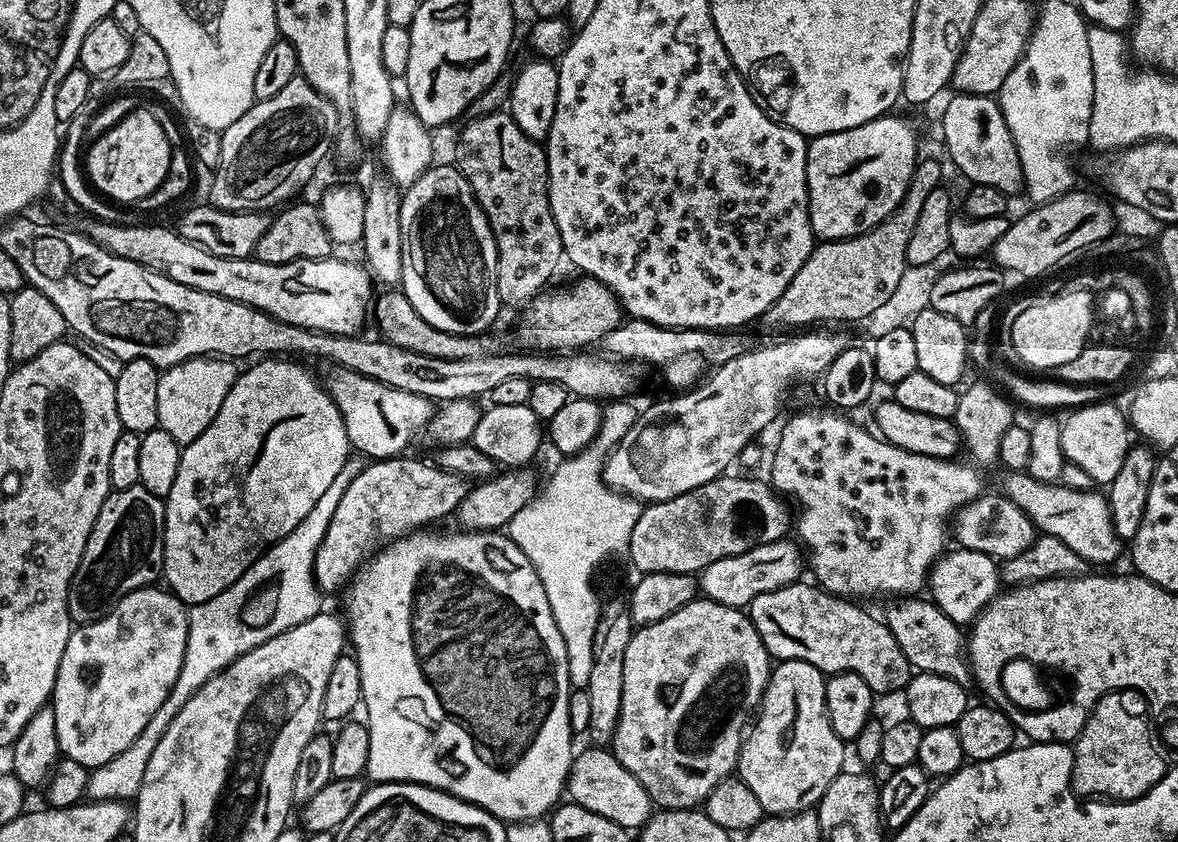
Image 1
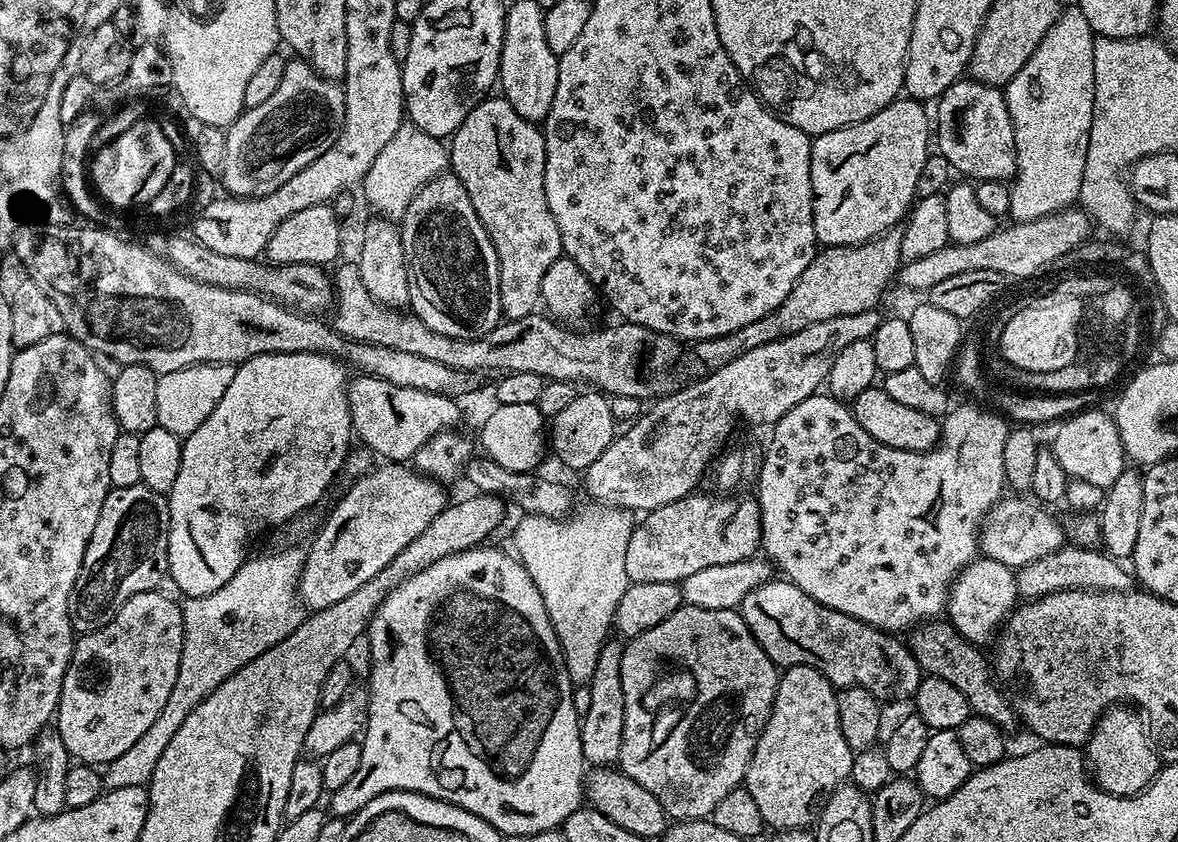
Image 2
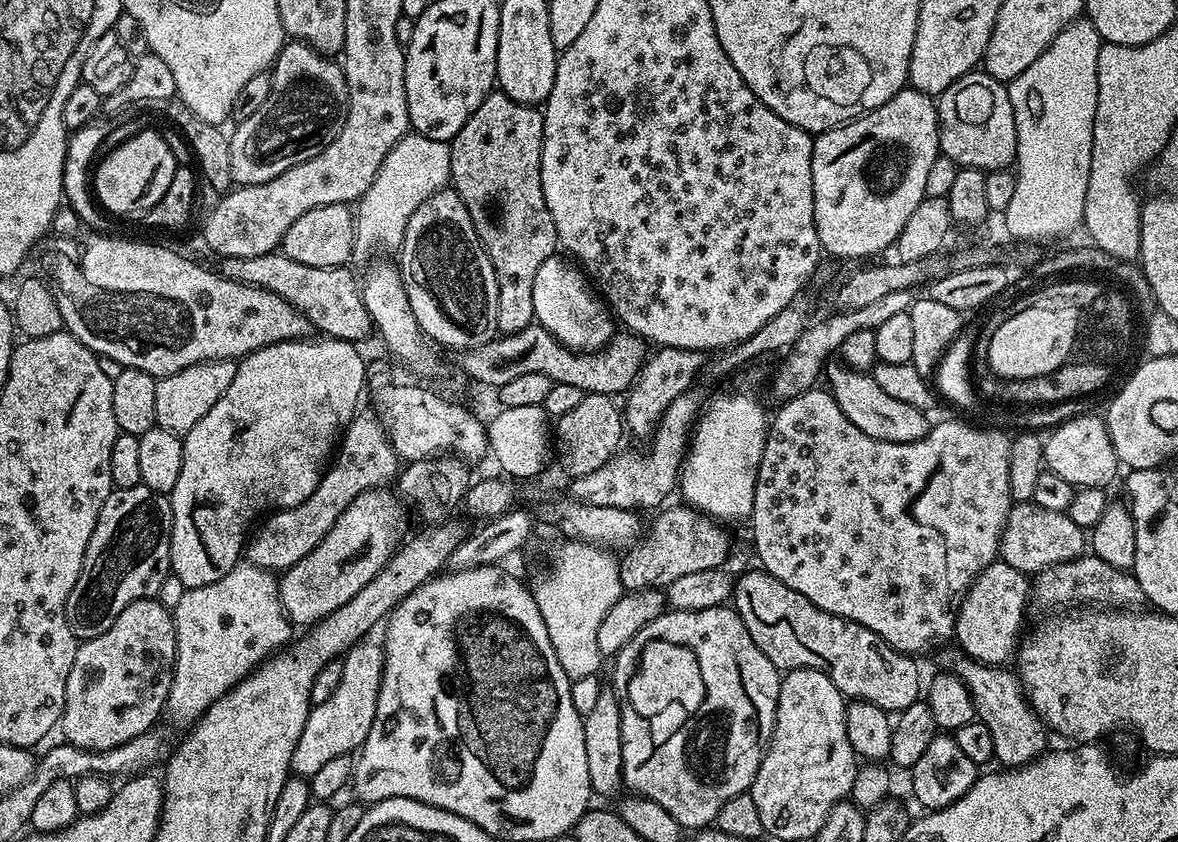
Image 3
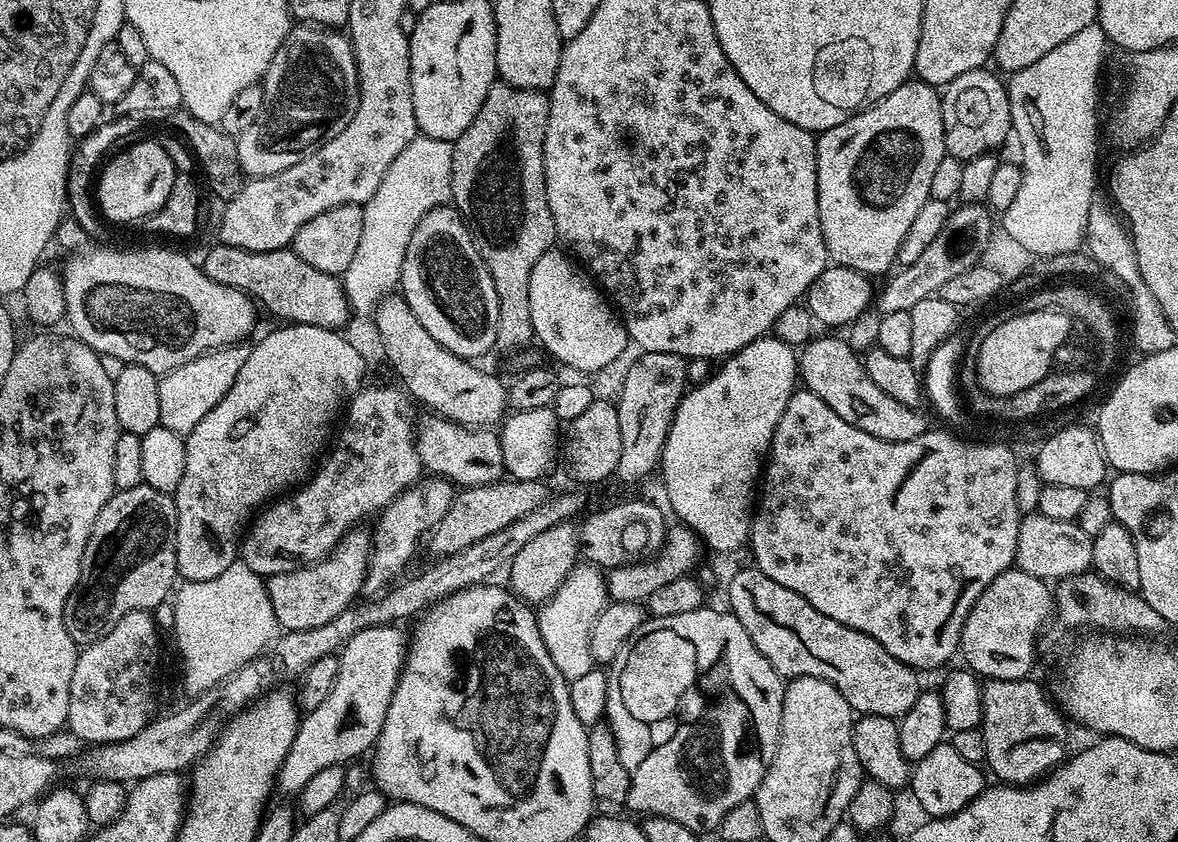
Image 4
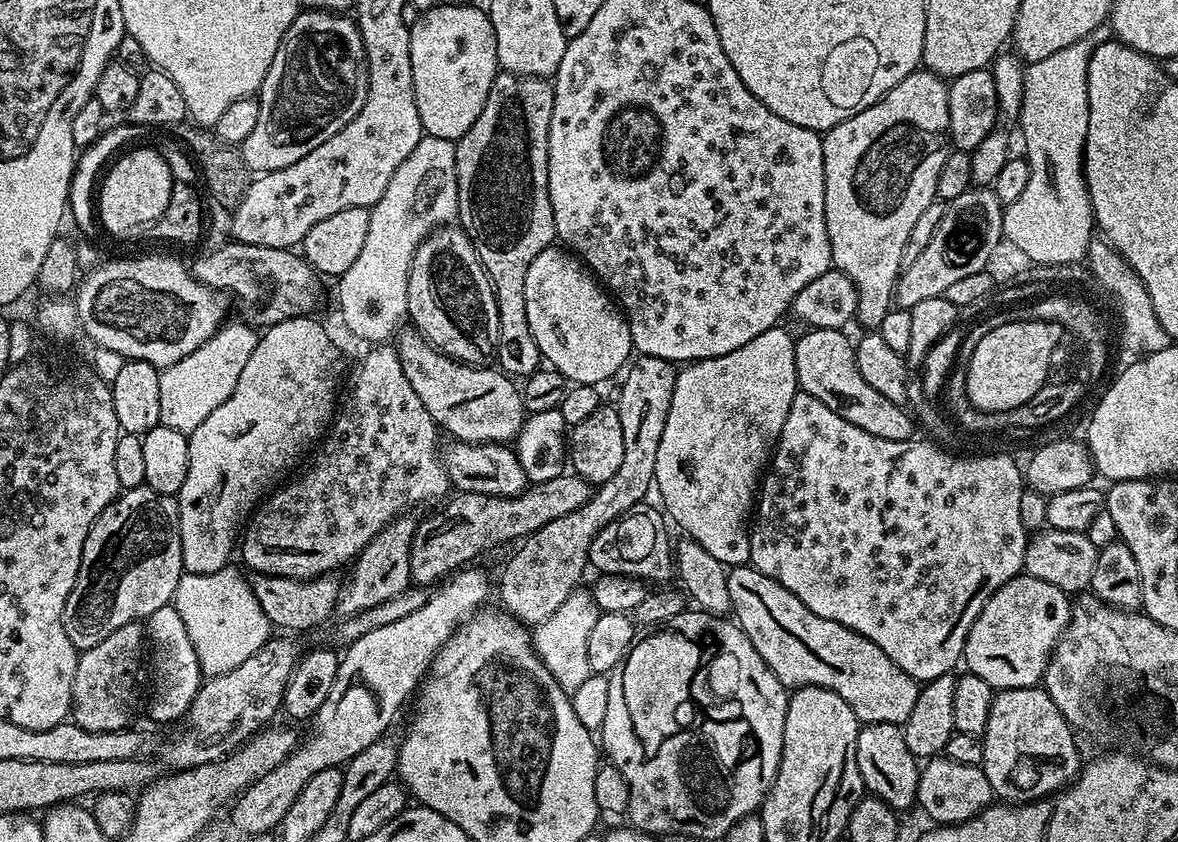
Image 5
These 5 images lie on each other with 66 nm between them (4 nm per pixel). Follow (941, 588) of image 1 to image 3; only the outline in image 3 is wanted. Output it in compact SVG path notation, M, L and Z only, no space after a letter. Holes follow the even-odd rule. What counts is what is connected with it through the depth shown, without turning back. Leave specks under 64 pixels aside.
M994 562L980 572L980 577L970 586L966 598L956 615L955 643L970 658L980 664L1007 665L1015 657L1022 639L1020 627L1024 624L1024 611L1030 601L1030 580L1025 573L1014 570L1014 566L1003 562Z

